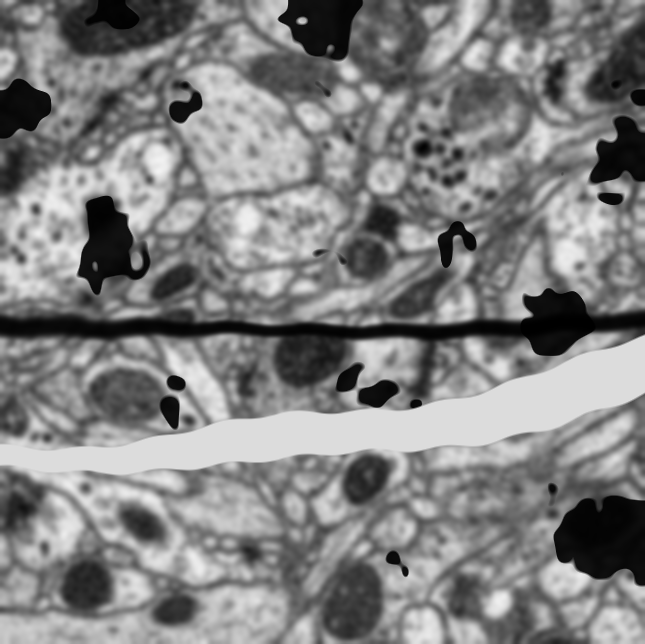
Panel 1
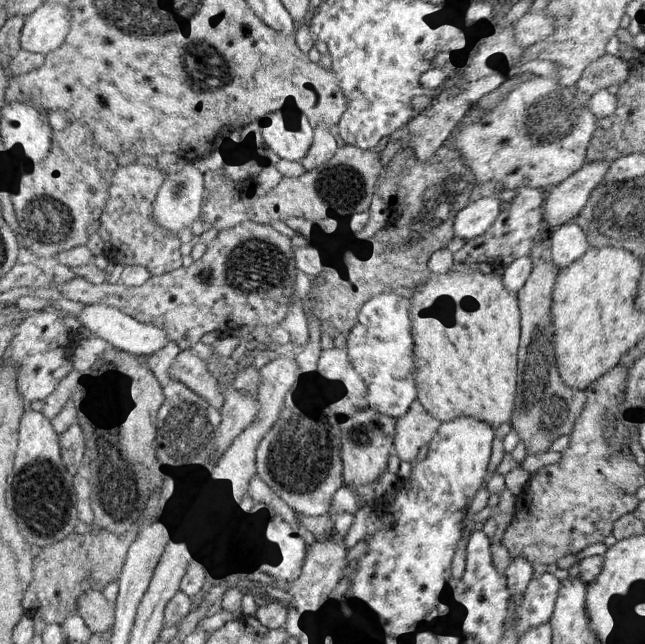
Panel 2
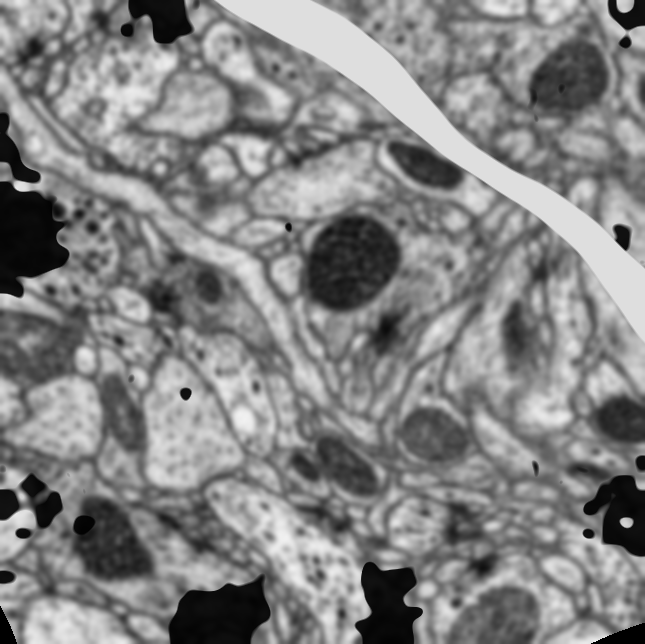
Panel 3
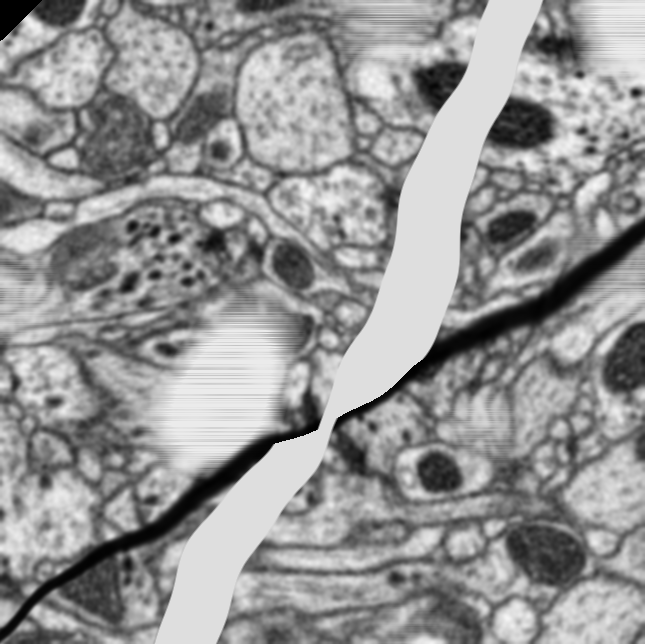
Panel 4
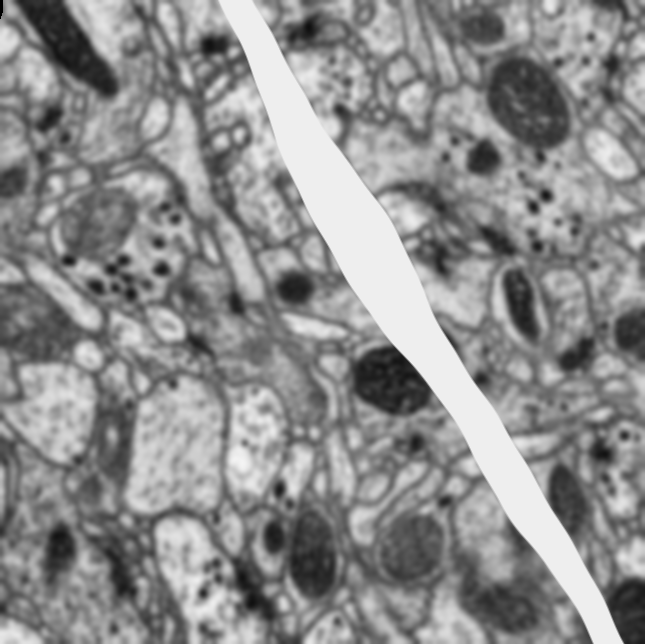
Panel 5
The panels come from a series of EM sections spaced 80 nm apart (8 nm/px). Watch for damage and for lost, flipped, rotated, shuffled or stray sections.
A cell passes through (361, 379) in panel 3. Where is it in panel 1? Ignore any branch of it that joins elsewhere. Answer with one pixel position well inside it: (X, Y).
(219, 347)

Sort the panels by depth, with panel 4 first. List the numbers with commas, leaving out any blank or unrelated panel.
4, 1, 3, 5, 2

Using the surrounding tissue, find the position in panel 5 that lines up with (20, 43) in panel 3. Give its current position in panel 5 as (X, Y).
(204, 36)

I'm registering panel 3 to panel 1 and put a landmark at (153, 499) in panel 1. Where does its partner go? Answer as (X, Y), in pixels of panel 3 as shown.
(505, 400)

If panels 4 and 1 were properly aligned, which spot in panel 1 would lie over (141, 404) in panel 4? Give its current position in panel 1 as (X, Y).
(544, 274)

